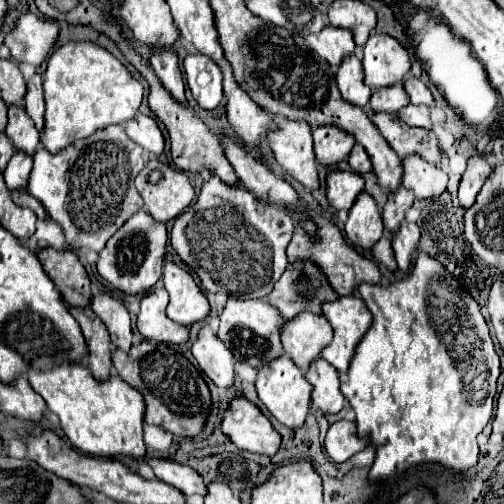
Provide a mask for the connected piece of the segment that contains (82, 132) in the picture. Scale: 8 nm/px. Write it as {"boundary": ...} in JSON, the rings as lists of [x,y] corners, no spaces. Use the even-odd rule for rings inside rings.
{"boundary":[[[68,42],[52,52],[44,74],[44,132],[42,144],[60,152],[78,138],[86,138],[110,124],[124,124],[134,118],[142,104],[144,88],[108,50],[92,42]]]}

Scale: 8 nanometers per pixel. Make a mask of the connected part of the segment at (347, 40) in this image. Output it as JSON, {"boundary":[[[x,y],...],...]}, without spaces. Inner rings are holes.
{"boundary":[[[328,24],[322,28],[322,32],[306,36],[306,40],[310,48],[332,66],[338,66],[346,56],[354,54],[354,38],[348,28],[336,28]]]}

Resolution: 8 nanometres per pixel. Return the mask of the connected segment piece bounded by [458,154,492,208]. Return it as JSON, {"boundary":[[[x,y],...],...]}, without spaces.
{"boundary":[[[476,154],[468,160],[468,168],[462,174],[460,180],[460,188],[458,188],[458,200],[460,206],[470,208],[476,200],[476,194],[480,192],[482,184],[486,182],[486,178],[492,174],[492,166],[486,162],[486,158],[482,154]]]}

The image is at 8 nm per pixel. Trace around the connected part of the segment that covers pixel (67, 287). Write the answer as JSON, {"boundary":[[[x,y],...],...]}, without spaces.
{"boundary":[[[42,248],[36,250],[36,256],[44,272],[50,276],[50,280],[54,280],[62,298],[68,300],[70,306],[90,306],[90,278],[72,250]]]}

